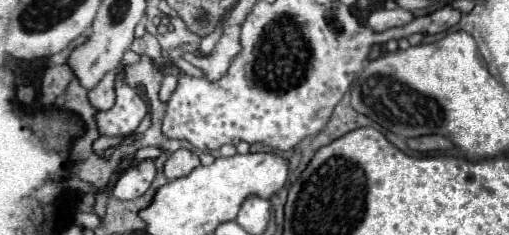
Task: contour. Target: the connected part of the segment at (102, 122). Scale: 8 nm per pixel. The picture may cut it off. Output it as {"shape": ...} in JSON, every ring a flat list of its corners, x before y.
{"shape":[[123,73,115,77,115,95,117,99,111,109,95,113,99,133,107,137,123,137,133,133,145,115,143,99,125,83]]}

